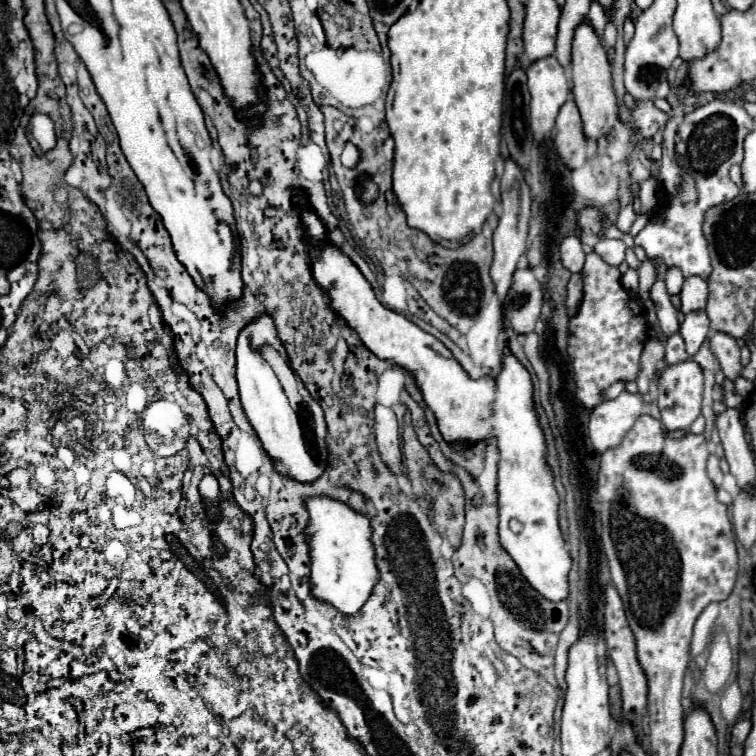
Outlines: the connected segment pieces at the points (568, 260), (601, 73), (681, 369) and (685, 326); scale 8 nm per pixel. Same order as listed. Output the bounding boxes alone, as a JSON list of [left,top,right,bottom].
[[560,235,586,273],[572,21,618,139],[656,359,704,429],[680,311,710,357]]

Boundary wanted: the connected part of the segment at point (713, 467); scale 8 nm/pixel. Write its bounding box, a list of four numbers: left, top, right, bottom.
[707,456,724,487]

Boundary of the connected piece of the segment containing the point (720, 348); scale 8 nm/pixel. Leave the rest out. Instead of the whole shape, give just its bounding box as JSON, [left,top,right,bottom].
[710,333,742,381]

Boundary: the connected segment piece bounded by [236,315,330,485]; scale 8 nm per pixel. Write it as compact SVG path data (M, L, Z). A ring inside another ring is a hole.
M260 315L252 325L244 329L238 337L238 347L236 347L236 379L238 379L238 389L240 389L240 399L246 411L246 417L250 425L254 427L256 435L260 437L266 453L276 465L286 467L286 475L302 485L312 485L314 481L320 479L320 475L328 469L330 465L330 453L326 445L326 435L328 427L324 421L324 409L320 403L308 393L304 383L296 377L298 383L298 393L302 395L302 403L298 407L292 407L284 387L280 385L276 373L272 371L272 365L260 355L260 347L272 347L286 359L286 351L276 337L274 323L268 315Z

